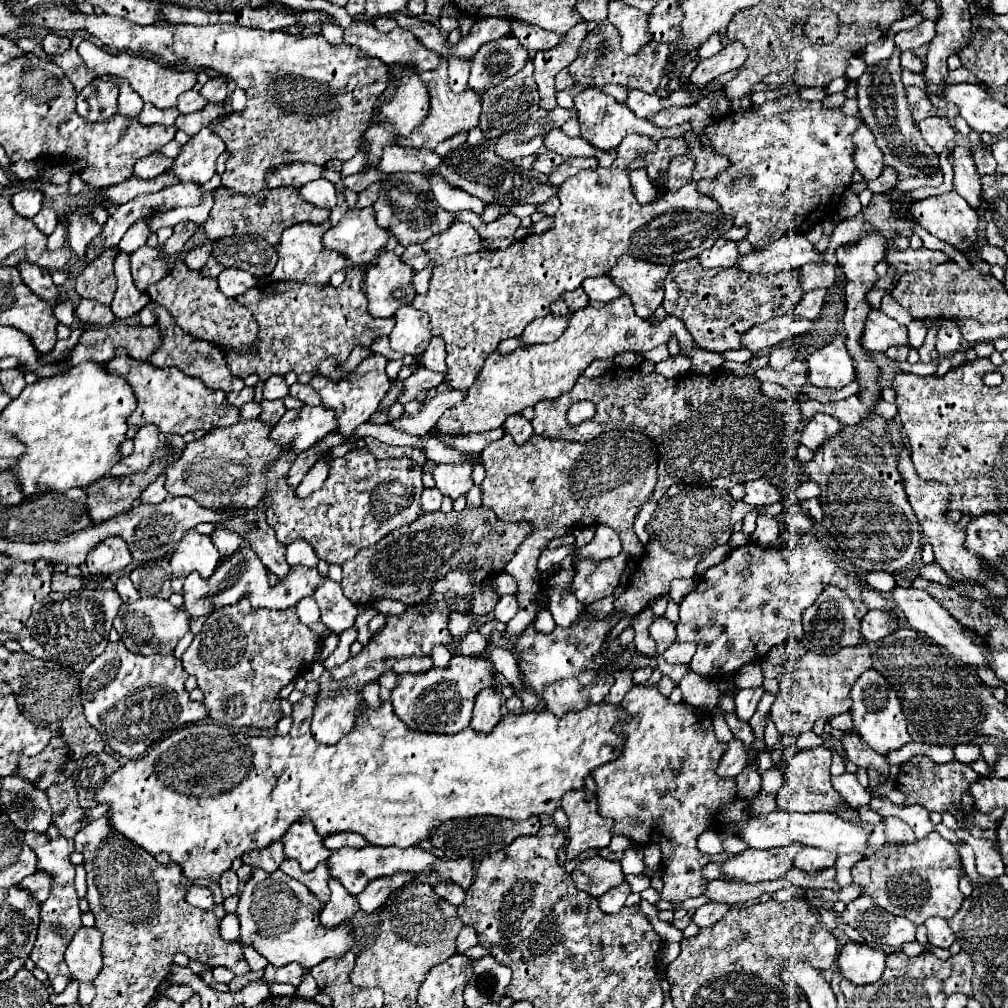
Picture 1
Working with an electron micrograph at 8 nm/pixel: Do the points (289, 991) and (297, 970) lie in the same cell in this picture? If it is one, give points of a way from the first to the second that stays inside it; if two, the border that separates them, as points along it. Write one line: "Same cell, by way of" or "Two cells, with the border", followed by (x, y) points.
Two cells, with the border (265, 981), (291, 984), (291, 986), (297, 987)

